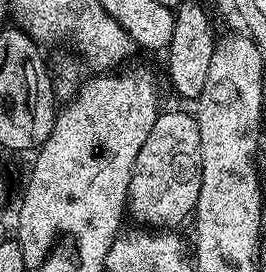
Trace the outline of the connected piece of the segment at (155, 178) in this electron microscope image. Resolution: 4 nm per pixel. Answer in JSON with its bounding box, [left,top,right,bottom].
[128,112,203,230]

